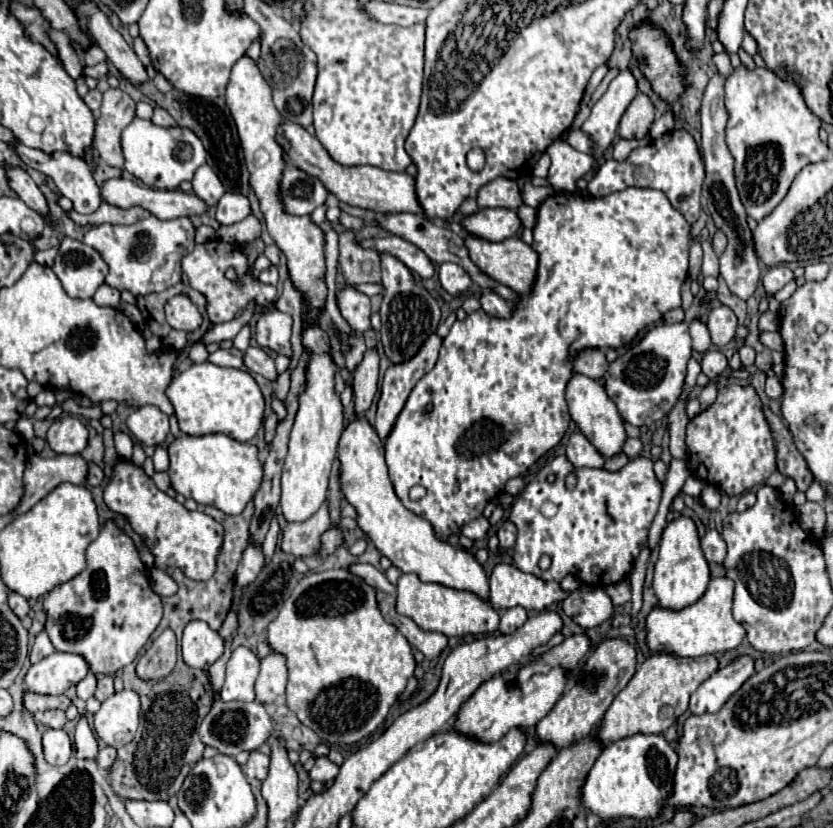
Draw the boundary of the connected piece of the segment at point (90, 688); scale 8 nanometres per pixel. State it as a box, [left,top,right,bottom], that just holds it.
[78,673,96,699]

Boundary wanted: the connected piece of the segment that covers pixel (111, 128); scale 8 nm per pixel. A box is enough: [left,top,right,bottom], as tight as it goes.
[94,89,136,169]

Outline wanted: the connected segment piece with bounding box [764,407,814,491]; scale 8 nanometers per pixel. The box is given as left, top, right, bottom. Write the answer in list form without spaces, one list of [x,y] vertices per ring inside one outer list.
[[[764,407],[764,413],[768,415],[768,423],[772,427],[774,439],[776,439],[776,449],[778,449],[778,469],[792,477],[798,491],[806,491],[810,487],[810,483],[814,481],[814,475],[810,473],[806,459],[800,455],[800,451],[794,445],[794,439],[788,431],[788,427],[782,423],[782,419],[778,415],[774,415],[768,407]]]

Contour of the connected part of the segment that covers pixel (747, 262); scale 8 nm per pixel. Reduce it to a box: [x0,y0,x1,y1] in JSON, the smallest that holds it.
[702,73,760,301]

